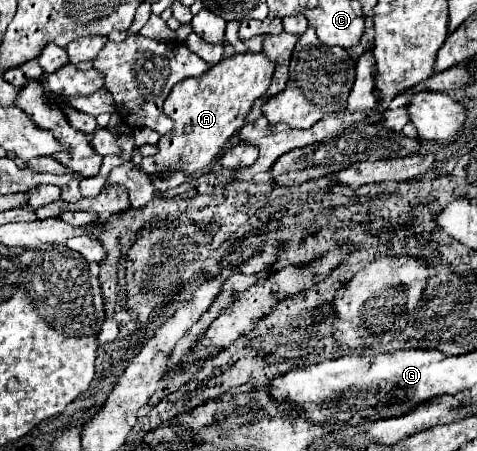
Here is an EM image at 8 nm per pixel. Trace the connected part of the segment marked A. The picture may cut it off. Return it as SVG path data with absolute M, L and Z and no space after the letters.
M247 51L223 57L201 77L189 77L177 83L171 89L163 107L165 115L173 119L175 127L165 133L157 143L157 167L167 165L171 167L171 171L181 169L187 175L193 175L211 165L211 161L221 153L229 137L245 125L245 117L251 111L253 101L269 89L273 71L275 63L267 55Z

